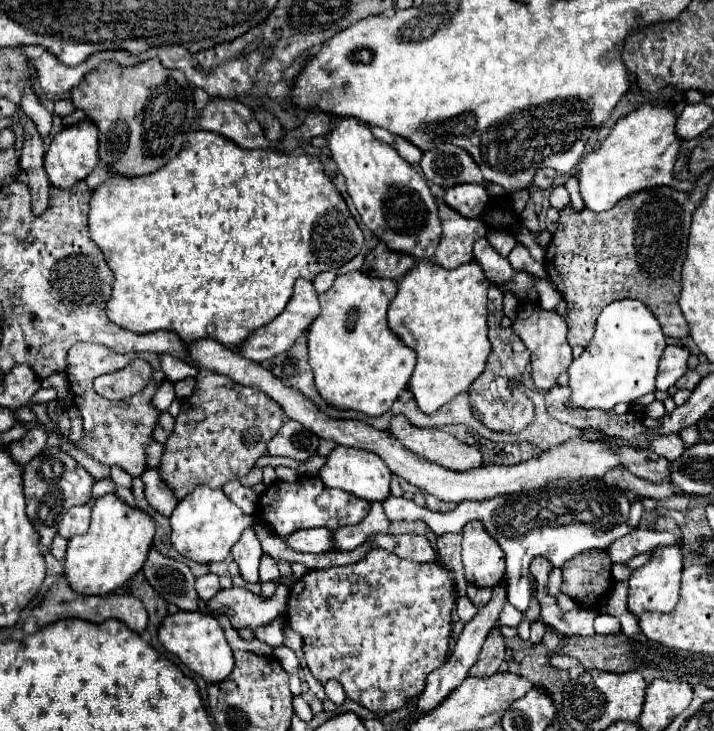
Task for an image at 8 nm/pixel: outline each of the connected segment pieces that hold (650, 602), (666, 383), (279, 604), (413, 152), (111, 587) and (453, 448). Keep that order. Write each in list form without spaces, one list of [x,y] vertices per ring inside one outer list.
[[[658,545],[652,549],[652,557],[646,565],[638,567],[630,579],[630,595],[628,595],[628,609],[634,615],[644,611],[660,611],[670,613],[678,603],[678,589],[680,589],[680,573],[682,573],[682,553],[676,545]]]
[[[668,345],[660,359],[656,389],[668,391],[688,371],[688,357],[690,349],[686,345]]]
[[[280,585],[270,599],[254,595],[246,587],[230,587],[230,589],[220,589],[218,595],[208,601],[208,609],[226,613],[232,621],[232,627],[236,629],[242,627],[256,629],[260,625],[270,623],[282,613],[286,597],[288,597],[288,587],[284,585]]]
[[[370,127],[370,129],[374,131],[374,135],[376,135],[378,139],[382,139],[384,143],[388,143],[392,149],[396,149],[398,155],[400,155],[404,161],[408,161],[412,167],[416,167],[416,165],[420,163],[422,151],[416,149],[416,145],[410,145],[410,141],[406,141],[406,139],[398,139],[398,137],[394,137],[392,133],[388,133],[388,131],[384,131],[384,129],[378,129],[378,127]]]
[[[114,493],[98,497],[92,505],[92,521],[88,533],[76,535],[68,541],[64,573],[72,589],[82,595],[108,595],[122,587],[132,575],[142,569],[150,553],[154,533],[154,517],[146,511],[130,507]]]
[[[394,415],[390,429],[394,439],[398,439],[412,453],[452,471],[468,471],[482,465],[478,449],[458,441],[450,433],[438,429],[420,429],[412,425],[404,415]]]

